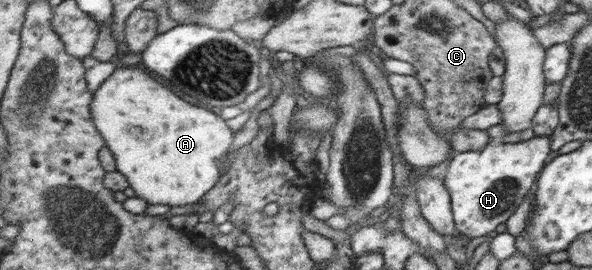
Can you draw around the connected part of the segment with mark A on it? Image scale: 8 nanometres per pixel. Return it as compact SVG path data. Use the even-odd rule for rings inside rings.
M118 67L93 95L94 124L115 155L117 170L134 190L136 197L143 199L147 205L180 207L198 202L214 185L214 163L220 165L230 147L230 129L226 127L224 119L208 109L180 101L150 75L132 67Z

